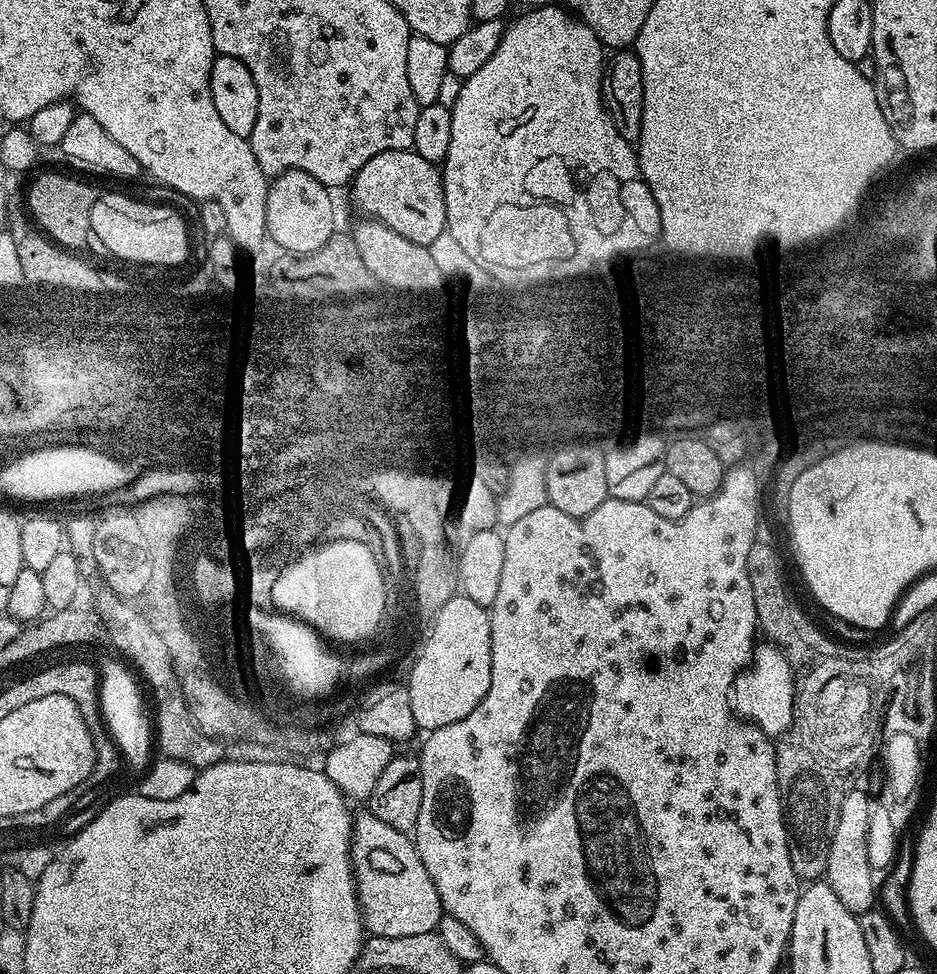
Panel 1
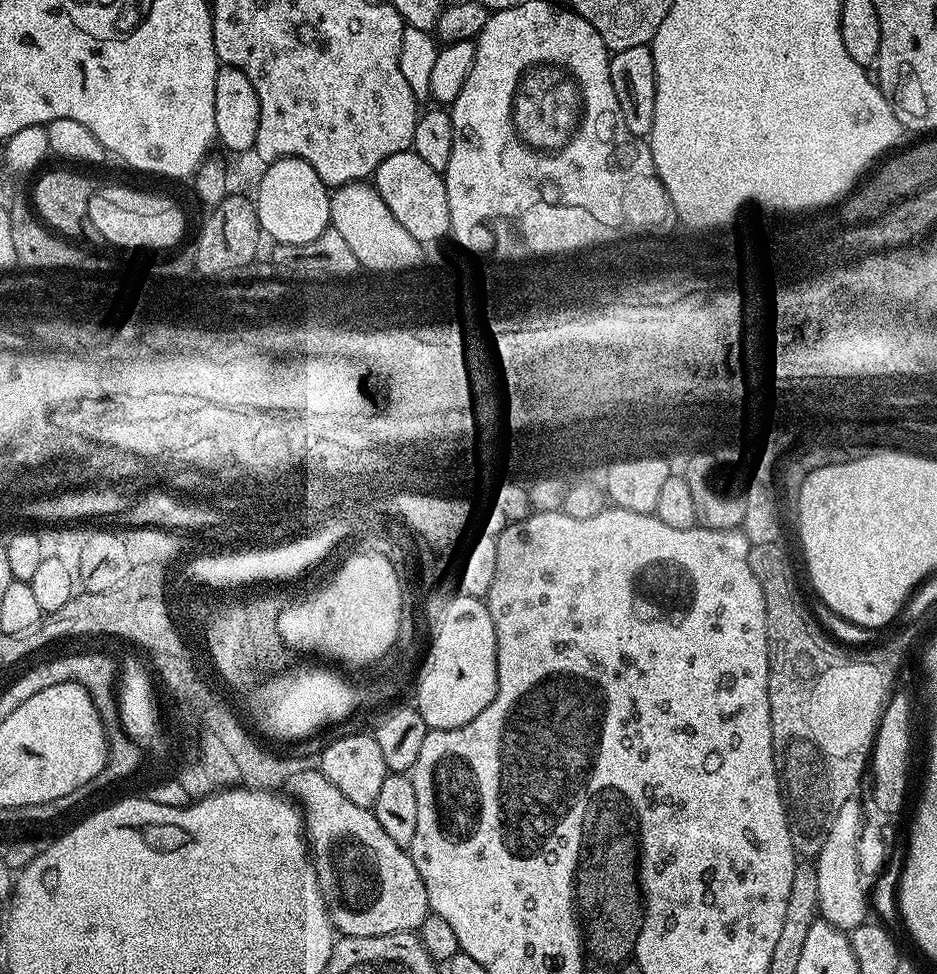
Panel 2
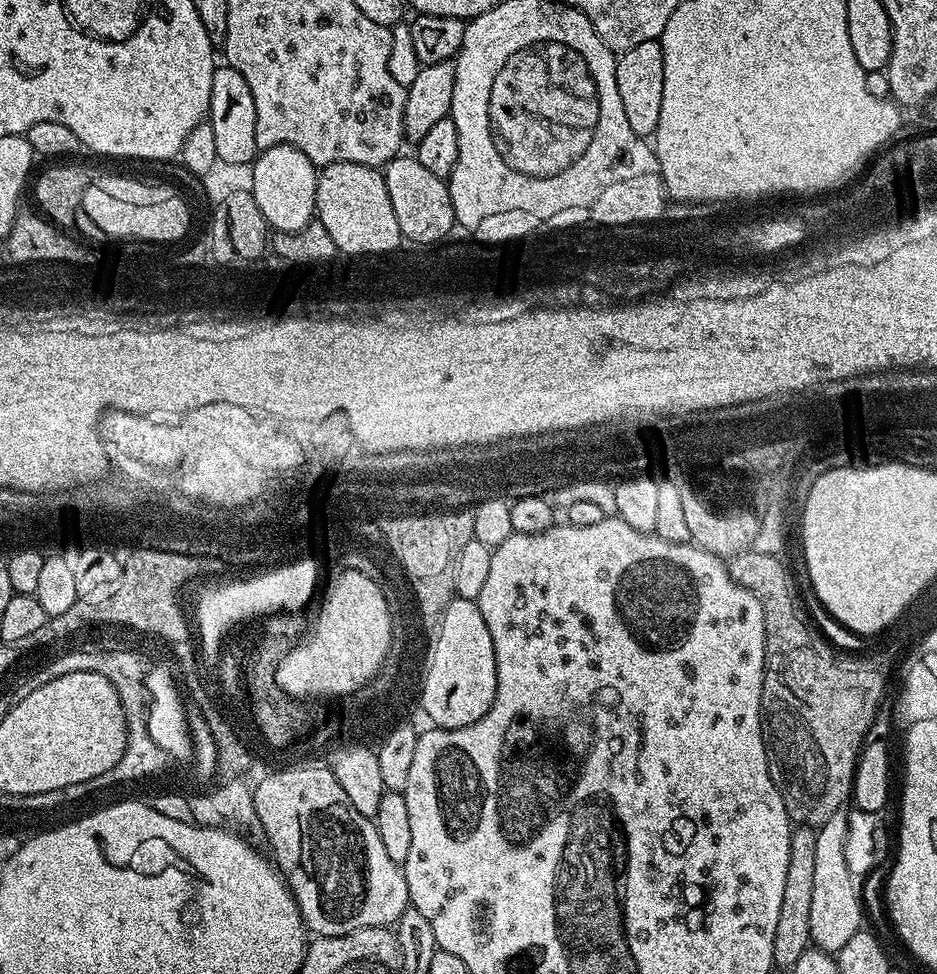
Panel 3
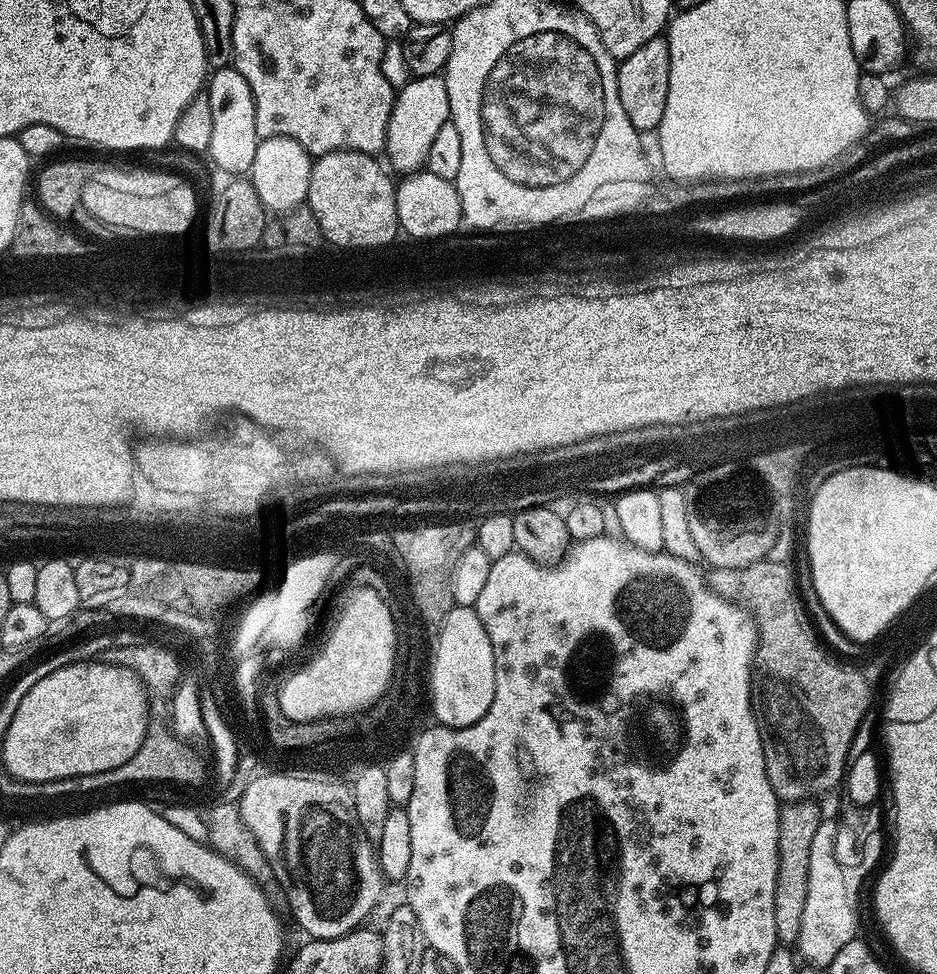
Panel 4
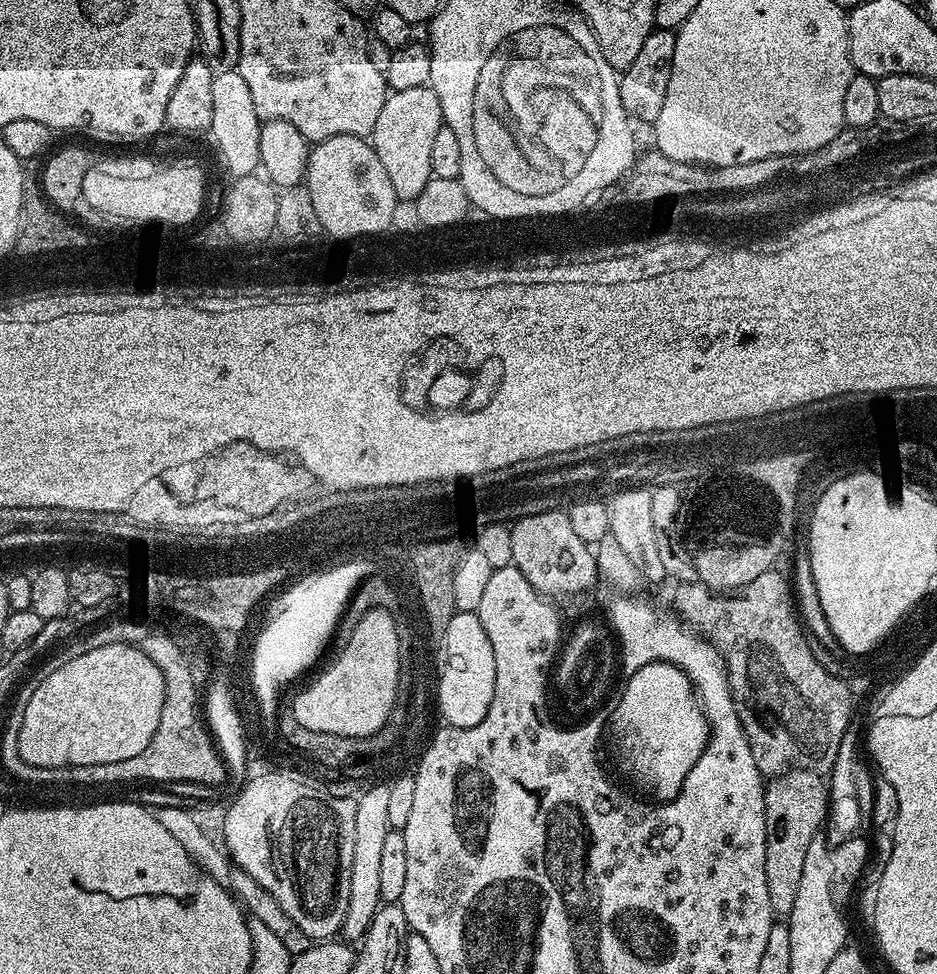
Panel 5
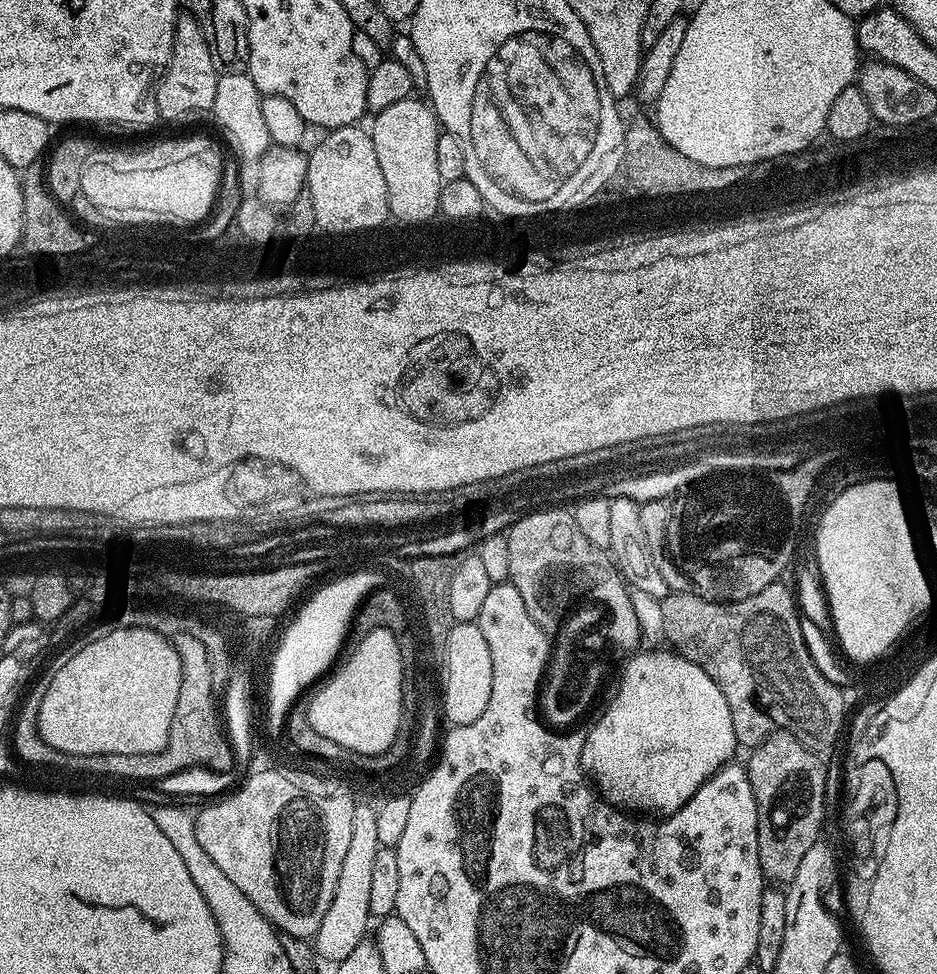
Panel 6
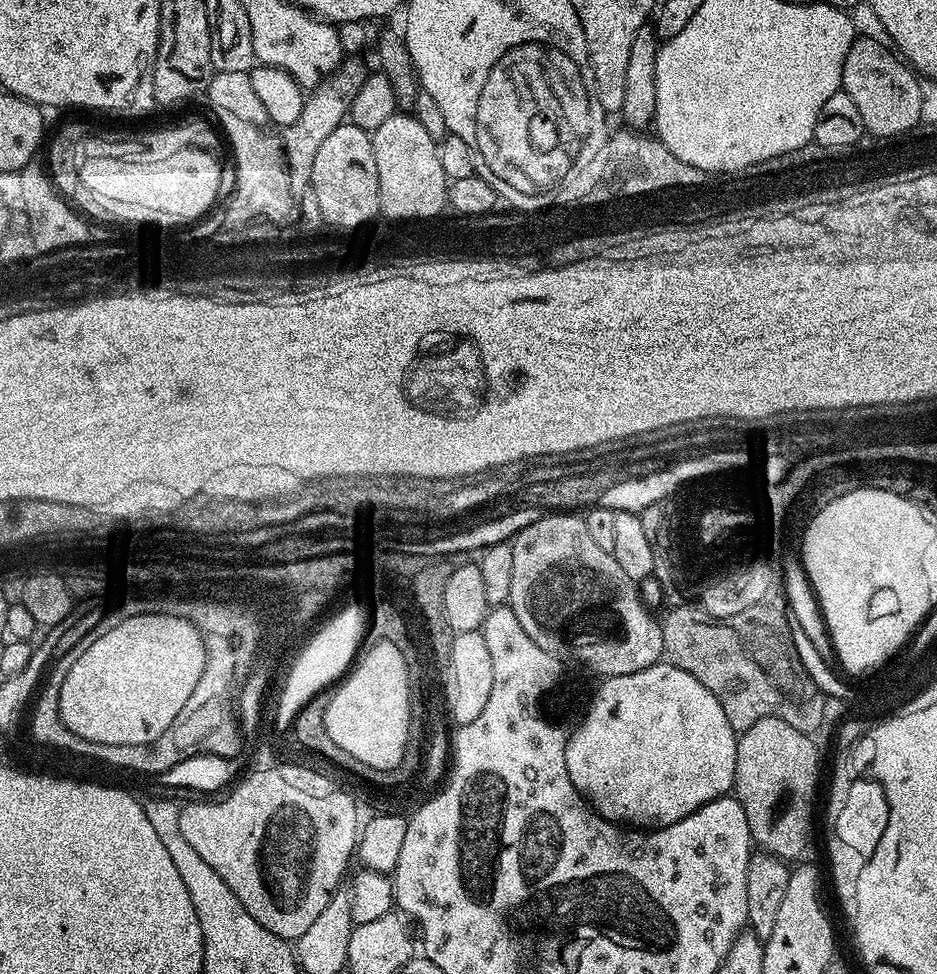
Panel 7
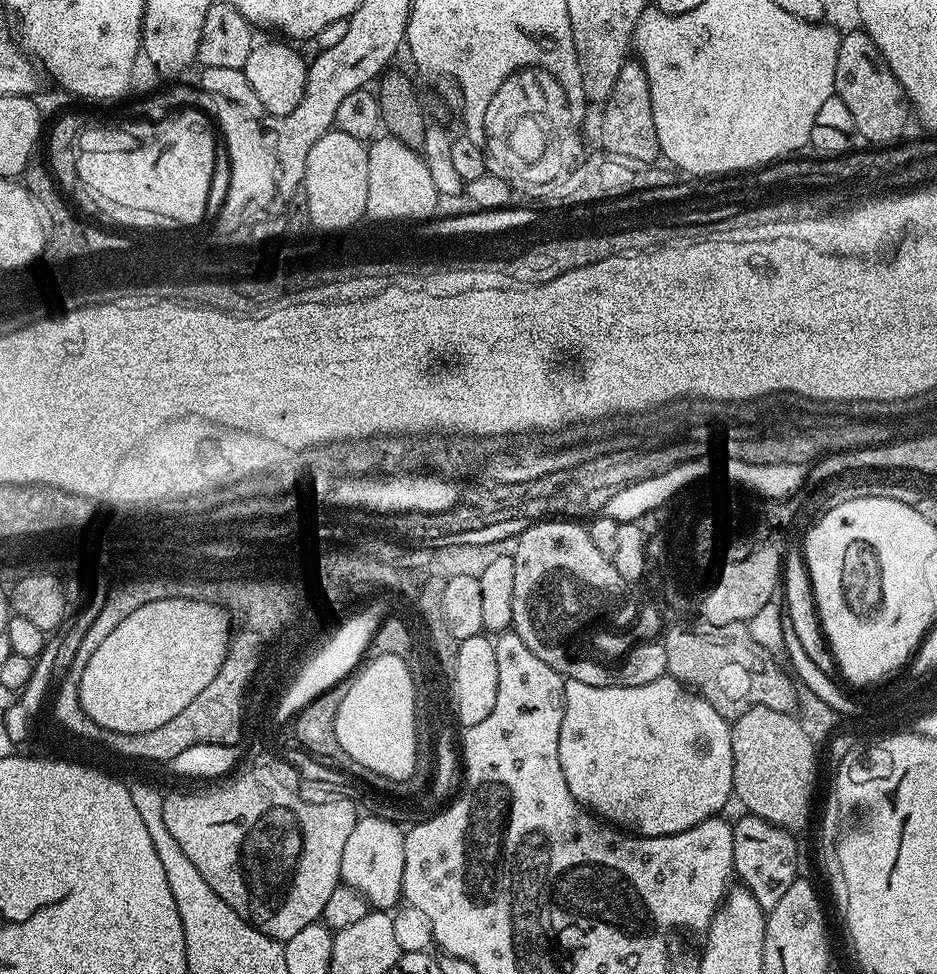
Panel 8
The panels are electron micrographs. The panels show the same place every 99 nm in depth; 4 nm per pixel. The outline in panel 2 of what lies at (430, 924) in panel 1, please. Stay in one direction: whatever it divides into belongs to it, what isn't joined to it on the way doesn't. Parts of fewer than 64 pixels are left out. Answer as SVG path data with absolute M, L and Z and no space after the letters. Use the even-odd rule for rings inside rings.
M319 770L294 775L290 787L302 809L304 834L333 929L340 936L381 936L420 929L430 909L426 886L422 886L409 849L398 846L382 830L371 808L350 802Z

